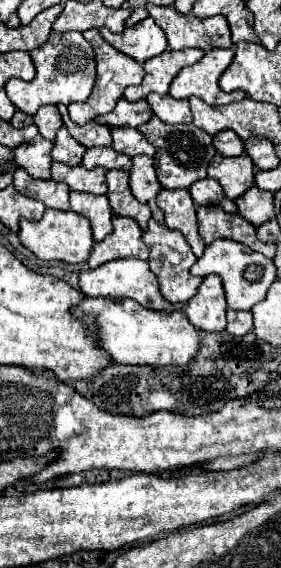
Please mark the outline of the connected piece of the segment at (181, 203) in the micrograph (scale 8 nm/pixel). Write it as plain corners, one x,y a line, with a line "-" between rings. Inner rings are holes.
162,190
158,194
158,208
164,212
164,224
172,230
178,230
186,236
194,254
204,252
204,242
198,238
196,224
196,204
190,198
188,190

